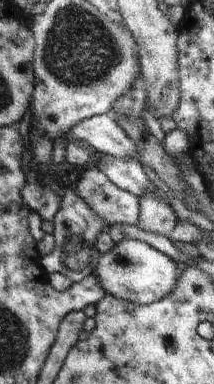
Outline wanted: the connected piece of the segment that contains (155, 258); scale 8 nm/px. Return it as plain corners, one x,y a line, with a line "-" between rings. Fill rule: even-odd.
127,237
108,250
108,253
101,254
93,275
108,294
124,301
150,305
169,296
180,283
182,271
178,270
174,262
154,246

